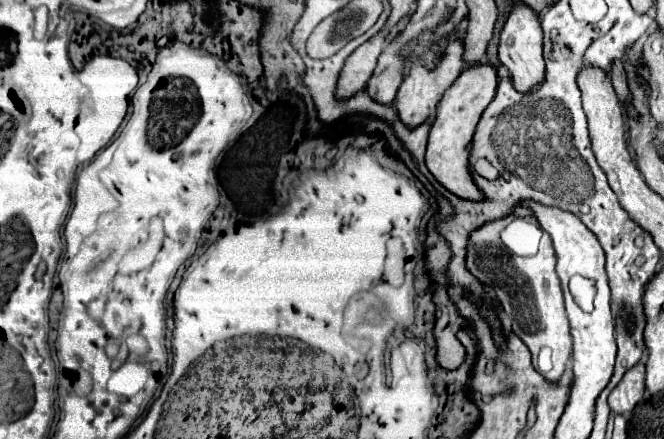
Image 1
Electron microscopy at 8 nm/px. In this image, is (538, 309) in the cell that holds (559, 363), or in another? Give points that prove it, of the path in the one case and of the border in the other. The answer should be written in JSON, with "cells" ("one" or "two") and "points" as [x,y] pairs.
{"cells":"one","points":[[552,335]]}

